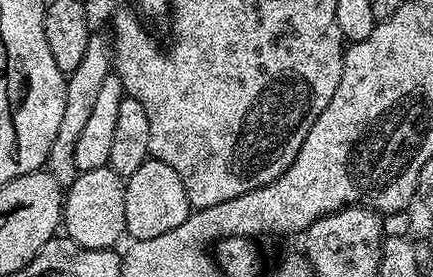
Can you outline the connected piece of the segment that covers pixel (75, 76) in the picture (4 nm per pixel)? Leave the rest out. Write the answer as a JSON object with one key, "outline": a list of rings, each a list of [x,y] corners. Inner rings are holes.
{"outline":[[[91,34],[88,49],[81,59],[80,65],[71,75],[66,76],[66,92],[64,93],[64,118],[60,121],[60,129],[56,132],[56,141],[52,141],[50,155],[46,159],[46,167],[54,174],[56,181],[62,188],[72,185],[72,181],[80,174],[78,166],[74,163],[76,155],[76,141],[80,141],[80,133],[84,133],[84,124],[92,113],[100,94],[100,85],[112,73],[112,60],[114,48],[109,34]]]}

